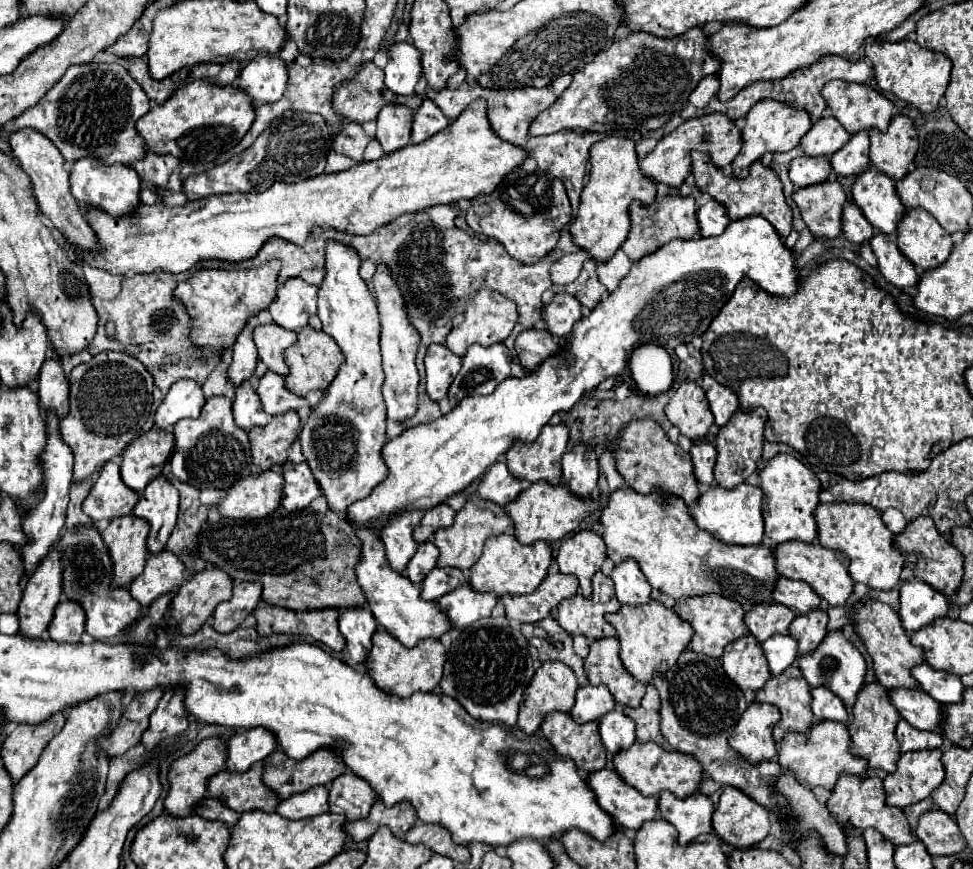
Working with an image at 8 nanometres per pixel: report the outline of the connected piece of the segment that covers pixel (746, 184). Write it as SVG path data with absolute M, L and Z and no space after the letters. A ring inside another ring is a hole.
M693 151L693 175L695 183L703 193L709 193L713 199L721 201L727 207L727 213L731 219L743 219L749 215L761 215L765 217L781 237L787 237L791 233L791 209L785 203L782 184L777 173L771 167L765 167L761 161L755 161L751 165L751 171L745 179L739 179L735 175L727 175L721 167L713 165L711 157L701 151Z

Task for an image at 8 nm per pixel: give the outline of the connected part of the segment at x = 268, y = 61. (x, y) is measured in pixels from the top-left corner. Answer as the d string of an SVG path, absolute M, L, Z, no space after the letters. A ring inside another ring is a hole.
M257 55L249 61L237 79L237 89L247 93L253 105L265 105L281 99L287 87L287 67L279 57Z

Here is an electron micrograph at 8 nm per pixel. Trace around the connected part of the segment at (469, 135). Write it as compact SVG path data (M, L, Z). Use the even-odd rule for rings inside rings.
M485 99L471 101L461 115L445 129L425 139L417 145L407 145L395 153L383 155L377 161L363 161L347 171L305 179L301 183L273 183L265 193L257 195L213 195L199 201L189 201L183 207L169 207L165 203L157 203L153 207L141 205L133 215L125 215L115 219L89 207L89 223L99 237L101 249L95 253L79 253L91 267L101 267L109 273L151 273L155 269L181 273L193 267L201 259L225 259L225 261L243 261L253 257L261 245L269 237L281 237L303 245L311 227L335 227L339 231L347 231L353 235L369 235L379 227L389 225L403 213L417 213L431 205L439 203L457 203L461 199L475 199L477 195L493 193L495 187L509 175L515 167L519 167L529 157L527 149L517 147L513 143L505 143L495 135L487 119L487 103Z

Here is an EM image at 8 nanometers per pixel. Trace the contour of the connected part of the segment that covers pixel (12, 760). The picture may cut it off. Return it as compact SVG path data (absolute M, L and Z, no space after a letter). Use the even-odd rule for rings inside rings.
M19 723L11 731L11 735L3 743L1 757L3 757L3 763L5 763L11 779L15 779L15 783L29 769L33 769L33 765L37 763L37 759L47 743L49 743L49 737L35 737L33 725L29 725L29 723Z

